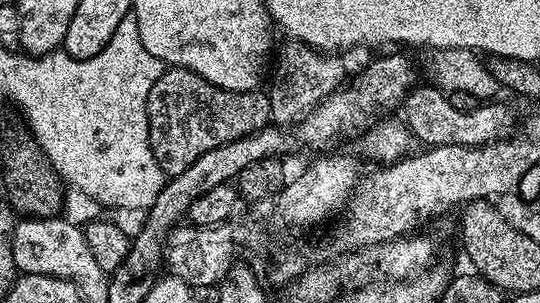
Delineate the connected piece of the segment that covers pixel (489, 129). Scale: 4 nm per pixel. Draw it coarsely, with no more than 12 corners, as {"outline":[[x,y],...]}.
{"outline":[[417,85],[403,121],[424,146],[484,146],[512,124],[504,106],[459,111]]}

